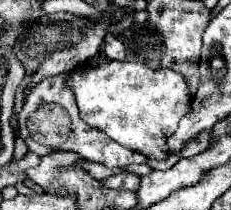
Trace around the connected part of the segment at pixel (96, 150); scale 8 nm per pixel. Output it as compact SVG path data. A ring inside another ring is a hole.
M57 75L57 77L51 77L51 79L43 79L39 85L35 85L19 113L19 127L21 127L21 139L27 143L29 151L35 153L35 155L47 155L51 151L73 151L77 155L81 155L83 159L91 159L91 161L97 161L97 163L103 163L105 167L127 167L131 163L143 163L145 157L139 159L139 155L131 149L123 149L119 143L115 143L113 139L109 139L103 131L97 131L93 129L91 125L87 125L81 117L79 117L79 109L77 109L77 103L75 103L75 95L73 91L67 87L67 75Z

